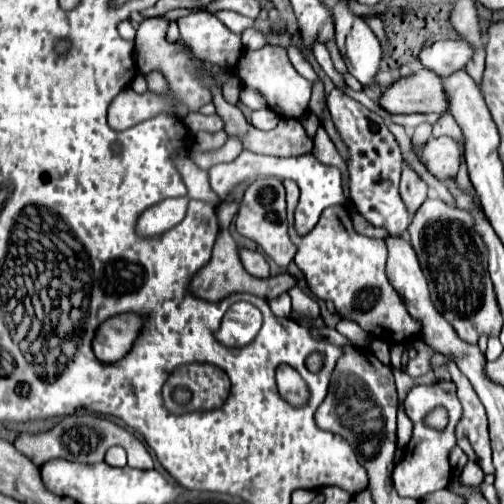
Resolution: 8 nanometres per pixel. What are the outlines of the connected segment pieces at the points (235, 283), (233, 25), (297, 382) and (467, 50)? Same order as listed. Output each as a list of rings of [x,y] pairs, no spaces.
[[[223,229],[219,233],[217,243],[215,243],[213,261],[209,261],[209,265],[195,275],[195,279],[191,281],[191,291],[197,297],[207,299],[207,301],[219,301],[219,299],[223,299],[225,295],[229,295],[233,291],[245,291],[245,293],[253,293],[253,295],[263,297],[263,299],[275,299],[281,293],[287,293],[295,285],[297,285],[297,279],[293,275],[289,275],[289,273],[281,273],[281,275],[267,277],[267,279],[257,279],[257,277],[251,277],[249,273],[245,273],[245,269],[243,269],[243,265],[239,261],[239,255],[237,255],[237,245],[231,239],[229,229]]]
[[[217,11],[215,13],[231,31],[235,31],[237,35],[241,35],[247,27],[253,27],[253,19],[245,17],[245,15],[239,15],[235,11]]]
[[[281,365],[276,370],[276,383],[280,396],[293,407],[303,407],[309,399],[309,389],[303,377],[289,365]]]
[[[449,39],[449,41],[435,41],[433,45],[423,47],[419,53],[419,61],[423,67],[431,69],[439,77],[449,77],[453,71],[465,69],[471,55],[473,49],[465,41]]]

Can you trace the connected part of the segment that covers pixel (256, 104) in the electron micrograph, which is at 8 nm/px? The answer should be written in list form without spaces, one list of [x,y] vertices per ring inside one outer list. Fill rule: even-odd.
[[[247,87],[241,89],[241,101],[243,101],[247,107],[251,107],[251,109],[265,109],[265,107],[267,107],[265,99],[263,99],[259,93],[255,93],[255,91],[247,89]]]

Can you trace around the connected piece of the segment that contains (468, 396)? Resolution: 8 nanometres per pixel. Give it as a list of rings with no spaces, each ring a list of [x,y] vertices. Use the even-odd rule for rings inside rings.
[[[447,363],[449,365],[449,373],[453,383],[457,385],[457,395],[459,401],[463,405],[463,415],[455,427],[457,433],[457,441],[463,447],[463,437],[469,439],[475,455],[477,455],[477,463],[483,469],[485,475],[489,475],[489,459],[491,459],[491,449],[489,449],[489,431],[487,431],[487,419],[485,419],[485,409],[477,397],[477,393],[473,391],[469,379],[459,371],[459,367],[455,363]]]

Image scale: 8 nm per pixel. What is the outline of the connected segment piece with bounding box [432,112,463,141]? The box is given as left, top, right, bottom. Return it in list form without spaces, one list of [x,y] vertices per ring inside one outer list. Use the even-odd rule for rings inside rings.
[[[448,112],[441,116],[432,129],[432,137],[440,137],[440,134],[446,134],[455,139],[455,141],[463,141],[460,127]]]

